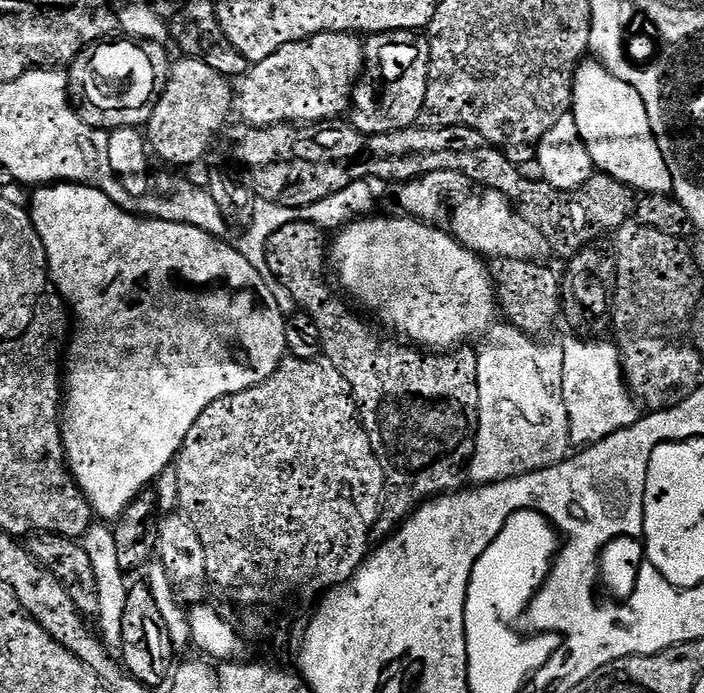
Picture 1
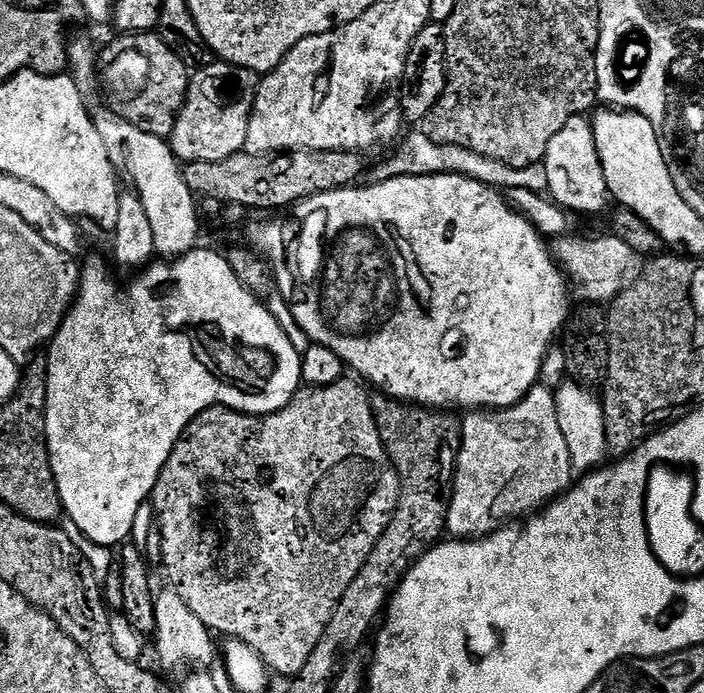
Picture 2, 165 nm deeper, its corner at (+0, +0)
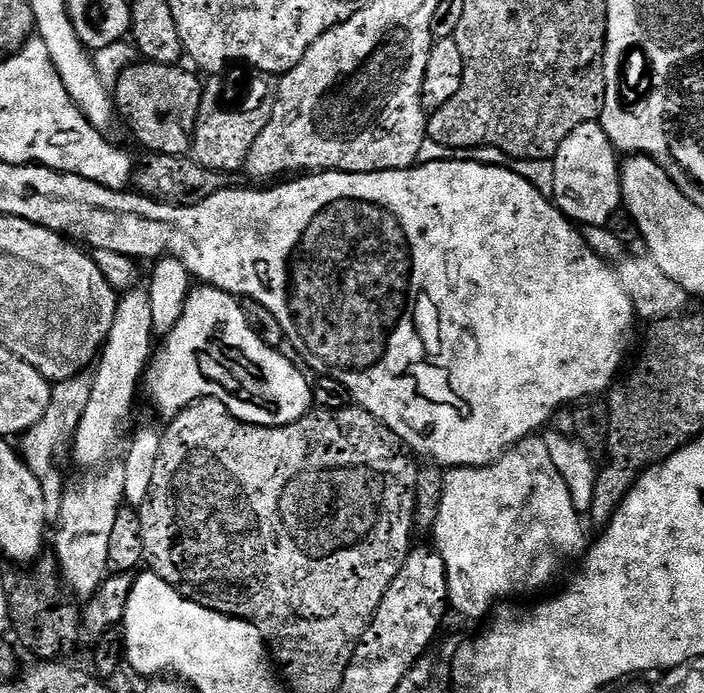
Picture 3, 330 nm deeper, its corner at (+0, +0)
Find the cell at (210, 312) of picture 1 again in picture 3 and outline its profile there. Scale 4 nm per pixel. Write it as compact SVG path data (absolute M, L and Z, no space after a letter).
M196 286L189 291L182 314L167 333L164 345L159 345L150 367L142 381L145 389L152 391L152 400L164 418L179 414L196 400L213 396L244 424L257 424L263 428L281 428L302 419L313 407L312 385L286 357L280 348L272 348L258 334L240 309L240 300L211 286Z

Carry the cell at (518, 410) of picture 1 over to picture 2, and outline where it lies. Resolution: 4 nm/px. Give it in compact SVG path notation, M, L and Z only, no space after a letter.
M537 386L531 388L514 406L499 410L472 410L465 416L468 417L462 420L460 453L446 525L449 537L471 540L489 536L509 522L539 513L572 487L574 473L570 466L570 450L566 450L562 426L558 426L555 391Z

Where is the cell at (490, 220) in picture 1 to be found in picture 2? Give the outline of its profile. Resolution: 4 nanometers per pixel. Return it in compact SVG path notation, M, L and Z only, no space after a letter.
M574 234L557 236L551 241L552 258L560 266L571 291L580 302L591 302L596 306L608 306L616 295L633 279L638 268L638 257L622 238L611 234L600 236L597 240L582 240Z

